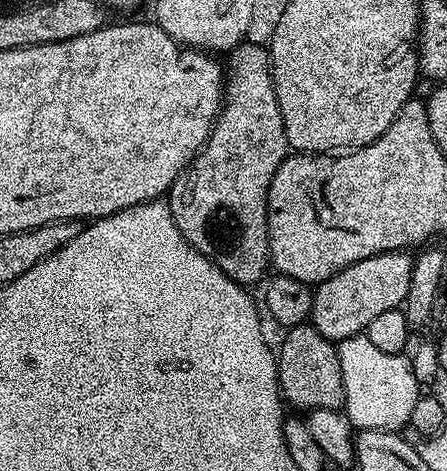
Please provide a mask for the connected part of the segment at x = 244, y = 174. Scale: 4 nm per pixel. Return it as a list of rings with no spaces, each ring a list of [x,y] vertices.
[[[242,42],[228,53],[221,112],[205,147],[169,188],[167,203],[175,226],[195,250],[213,260],[227,278],[254,286],[266,279],[271,268],[269,187],[290,146],[275,98],[268,47],[249,43]]]

